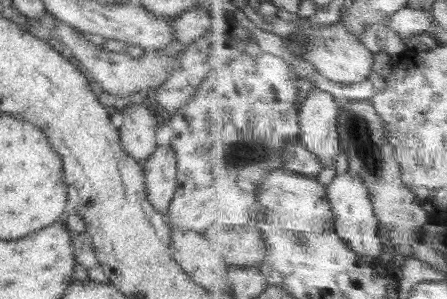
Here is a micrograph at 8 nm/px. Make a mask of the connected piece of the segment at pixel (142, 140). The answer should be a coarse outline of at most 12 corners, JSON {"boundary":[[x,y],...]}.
{"boundary":[[126,103],[123,151],[143,164],[157,150],[147,103]]}

